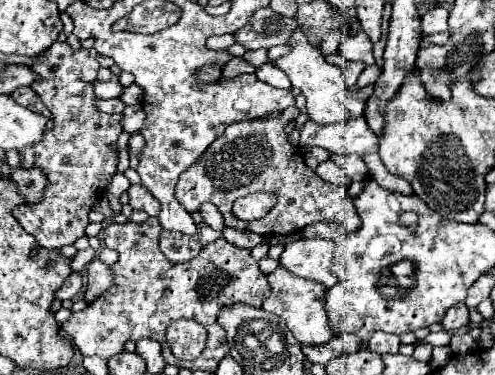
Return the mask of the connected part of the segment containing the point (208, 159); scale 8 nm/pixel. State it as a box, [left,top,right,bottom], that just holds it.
[176,106,360,236]

